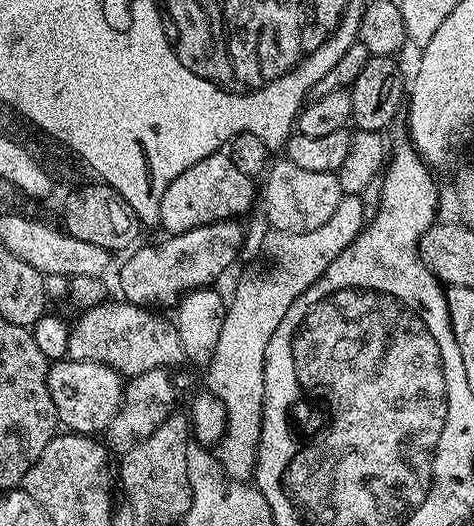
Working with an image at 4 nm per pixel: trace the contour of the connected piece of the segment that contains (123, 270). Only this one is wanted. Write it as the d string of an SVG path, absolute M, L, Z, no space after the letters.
M223 219L167 236L166 240L156 245L135 248L118 271L121 298L138 306L172 307L187 292L213 286L213 282L235 261L244 243L244 229L240 224L239 220Z

